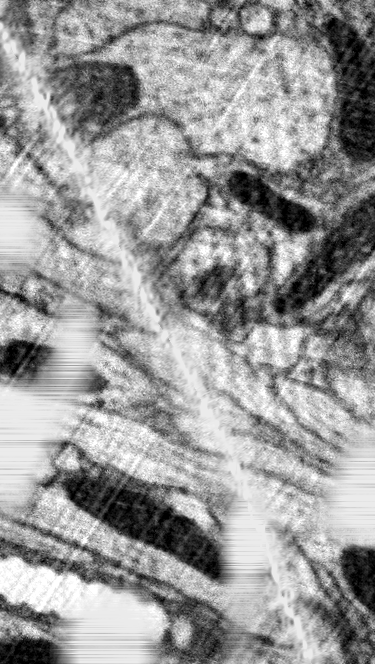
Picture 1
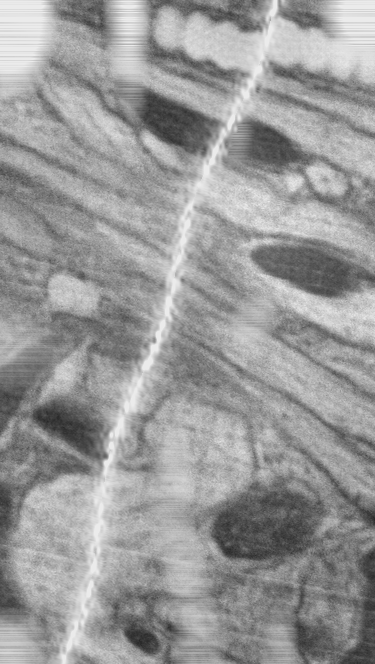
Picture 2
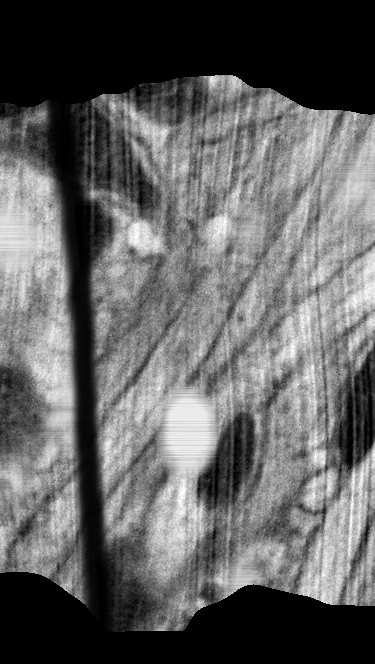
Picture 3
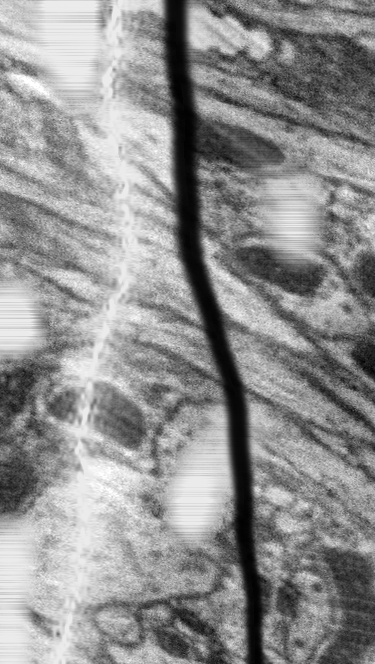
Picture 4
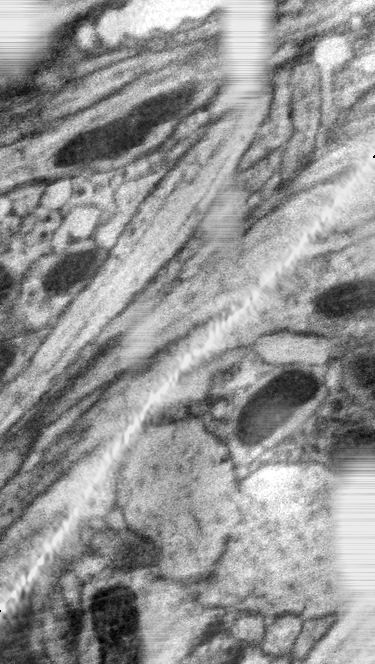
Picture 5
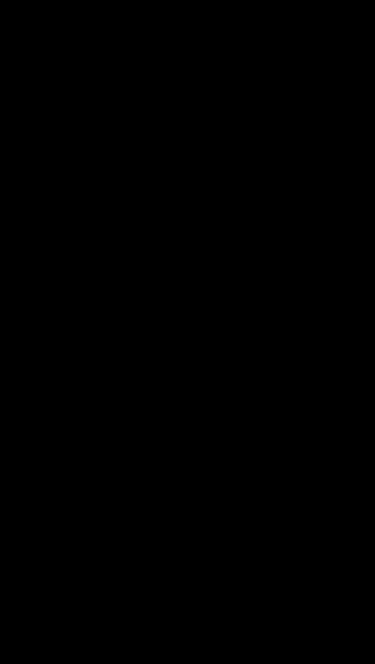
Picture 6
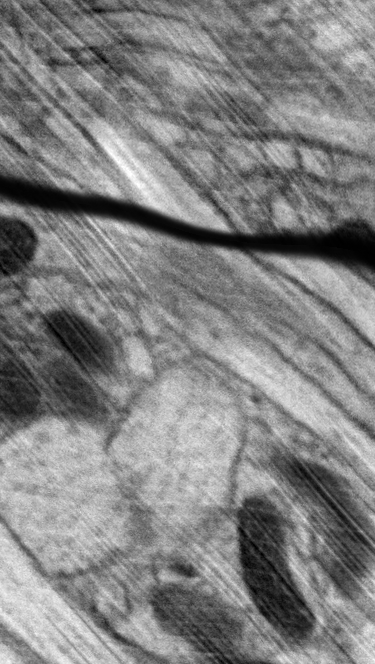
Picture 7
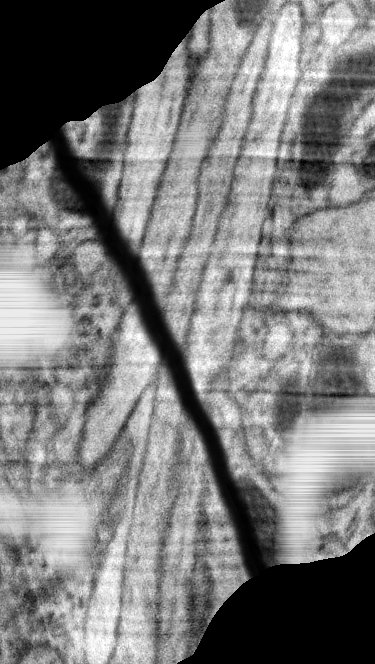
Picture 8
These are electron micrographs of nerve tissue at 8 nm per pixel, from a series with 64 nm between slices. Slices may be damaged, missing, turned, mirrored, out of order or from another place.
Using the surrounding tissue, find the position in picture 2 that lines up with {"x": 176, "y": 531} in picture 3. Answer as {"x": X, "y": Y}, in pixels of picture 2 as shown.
{"x": 369, "y": 315}

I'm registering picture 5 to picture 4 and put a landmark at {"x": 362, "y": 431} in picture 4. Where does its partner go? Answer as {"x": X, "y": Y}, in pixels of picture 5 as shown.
{"x": 2, "y": 441}

